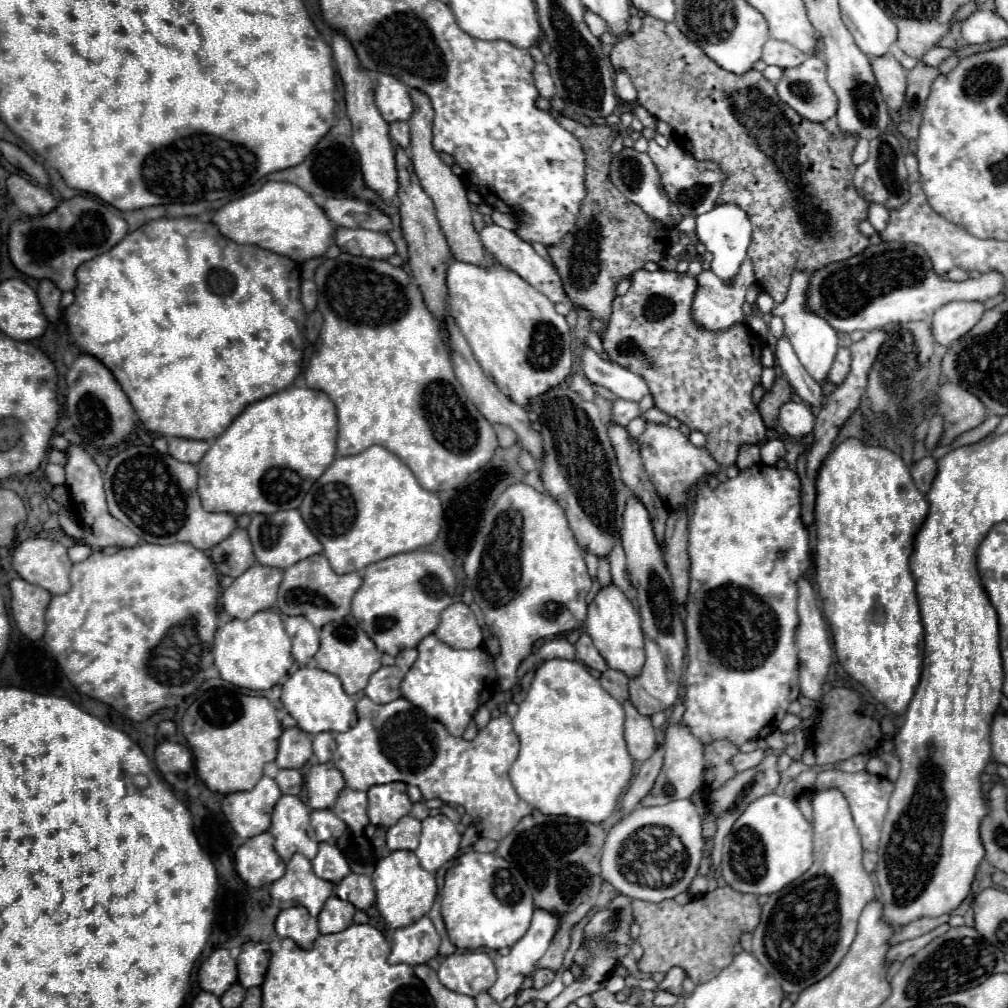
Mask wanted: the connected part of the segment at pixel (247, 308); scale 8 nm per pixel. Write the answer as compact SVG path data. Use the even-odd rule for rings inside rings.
M176 217L176 219L154 219L136 231L128 233L116 247L82 263L78 267L78 289L74 289L74 303L66 309L64 319L70 335L76 345L86 353L98 357L118 379L120 387L128 395L132 407L136 409L140 421L148 431L164 435L164 437L186 437L186 439L204 439L214 441L220 437L226 427L240 415L240 411L260 401L272 393L278 393L292 385L294 377L300 373L302 355L304 355L304 307L300 301L300 267L292 259L284 255L276 255L272 251L260 249L256 245L238 245L218 233L218 227L208 221L200 221L196 217Z

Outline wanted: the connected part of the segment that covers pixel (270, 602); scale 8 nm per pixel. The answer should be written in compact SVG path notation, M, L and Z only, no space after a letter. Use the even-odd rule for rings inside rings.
M256 563L244 575L236 577L228 589L224 589L224 611L234 619L250 619L254 613L270 609L276 605L280 583L280 569Z

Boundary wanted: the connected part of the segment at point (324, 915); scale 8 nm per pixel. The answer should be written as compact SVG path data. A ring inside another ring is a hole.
M332 895L324 903L324 909L318 915L318 929L322 933L338 933L338 931L344 931L346 927L352 925L354 913L356 913L356 907L352 903L342 901L340 897Z

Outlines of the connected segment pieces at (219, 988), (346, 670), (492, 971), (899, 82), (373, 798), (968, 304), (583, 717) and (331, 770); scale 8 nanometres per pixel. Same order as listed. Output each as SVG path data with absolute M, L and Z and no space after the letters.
M216 949L206 957L198 969L198 983L204 991L214 995L222 995L230 985L236 983L238 977L236 960L228 953L228 949Z
M352 615L332 621L322 627L320 649L314 655L314 661L320 669L338 675L342 681L342 687L348 695L356 695L356 693L364 691L370 675L382 667L380 659L382 659L382 653L376 649L372 639L368 639L368 635L364 635L364 629L358 625L358 621Z
M484 951L452 953L440 963L438 977L450 991L476 997L488 991L496 981L496 967Z
M888 53L888 55L880 55L872 59L872 71L884 95L884 101L888 103L892 111L898 111L904 105L906 69Z
M396 781L368 789L368 817L372 825L392 827L400 817L410 813L410 807L406 783Z
M952 301L932 315L934 339L948 347L968 333L982 317L984 305L978 301Z
M552 659L538 667L530 689L518 707L512 725L520 739L520 753L510 767L510 779L520 799L544 815L568 815L590 823L602 823L612 817L634 771L634 761L624 743L622 705L602 689L600 681L594 679L580 661Z
M332 763L314 765L306 777L308 805L312 809L330 809L344 787L344 777Z

